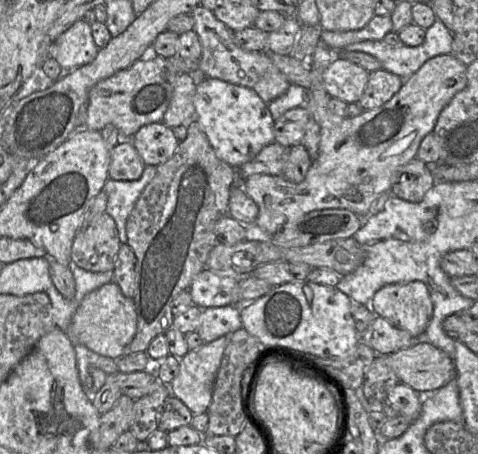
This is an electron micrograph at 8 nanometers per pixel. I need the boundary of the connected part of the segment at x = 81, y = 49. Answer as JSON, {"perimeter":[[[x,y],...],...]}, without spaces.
{"perimeter":[[[79,19],[54,41],[50,57],[59,63],[64,73],[92,62],[98,51],[91,25],[84,19]]]}

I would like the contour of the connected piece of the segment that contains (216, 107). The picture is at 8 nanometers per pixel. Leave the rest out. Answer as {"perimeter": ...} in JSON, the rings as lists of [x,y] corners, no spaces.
{"perimeter":[[[200,76],[194,95],[194,107],[194,117],[215,155],[235,169],[252,160],[263,147],[274,142],[274,119],[268,104],[252,89]]]}

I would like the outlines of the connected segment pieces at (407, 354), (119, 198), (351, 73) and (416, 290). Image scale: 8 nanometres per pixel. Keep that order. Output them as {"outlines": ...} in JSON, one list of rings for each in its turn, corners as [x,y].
{"outlines":[[[[415,339],[410,347],[385,357],[399,382],[418,393],[432,393],[456,378],[454,360],[428,342]]],[[[145,165],[137,180],[114,180],[108,178],[102,188],[107,195],[107,212],[115,221],[121,243],[127,242],[126,221],[138,197],[156,174],[155,165]]],[[[334,57],[323,72],[323,84],[330,97],[346,103],[358,102],[367,85],[369,72],[361,66]]],[[[422,281],[385,285],[364,306],[415,338],[425,332],[433,316],[433,303]]]]}

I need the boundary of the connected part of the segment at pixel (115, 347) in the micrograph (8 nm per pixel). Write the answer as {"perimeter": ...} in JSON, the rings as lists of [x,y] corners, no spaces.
{"perimeter":[[[111,281],[85,295],[66,333],[74,345],[84,345],[99,355],[117,360],[125,355],[125,348],[133,340],[136,331],[137,314],[134,300],[125,297],[120,287]]]}

